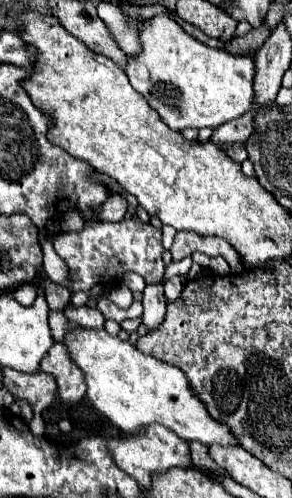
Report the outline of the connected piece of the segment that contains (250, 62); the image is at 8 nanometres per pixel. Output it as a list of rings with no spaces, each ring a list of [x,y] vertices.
[[[153,16],[141,28],[141,40],[143,52],[131,58],[127,76],[131,86],[145,96],[169,128],[219,128],[251,110],[255,102],[255,60],[251,56],[235,56],[211,48],[167,16]]]

